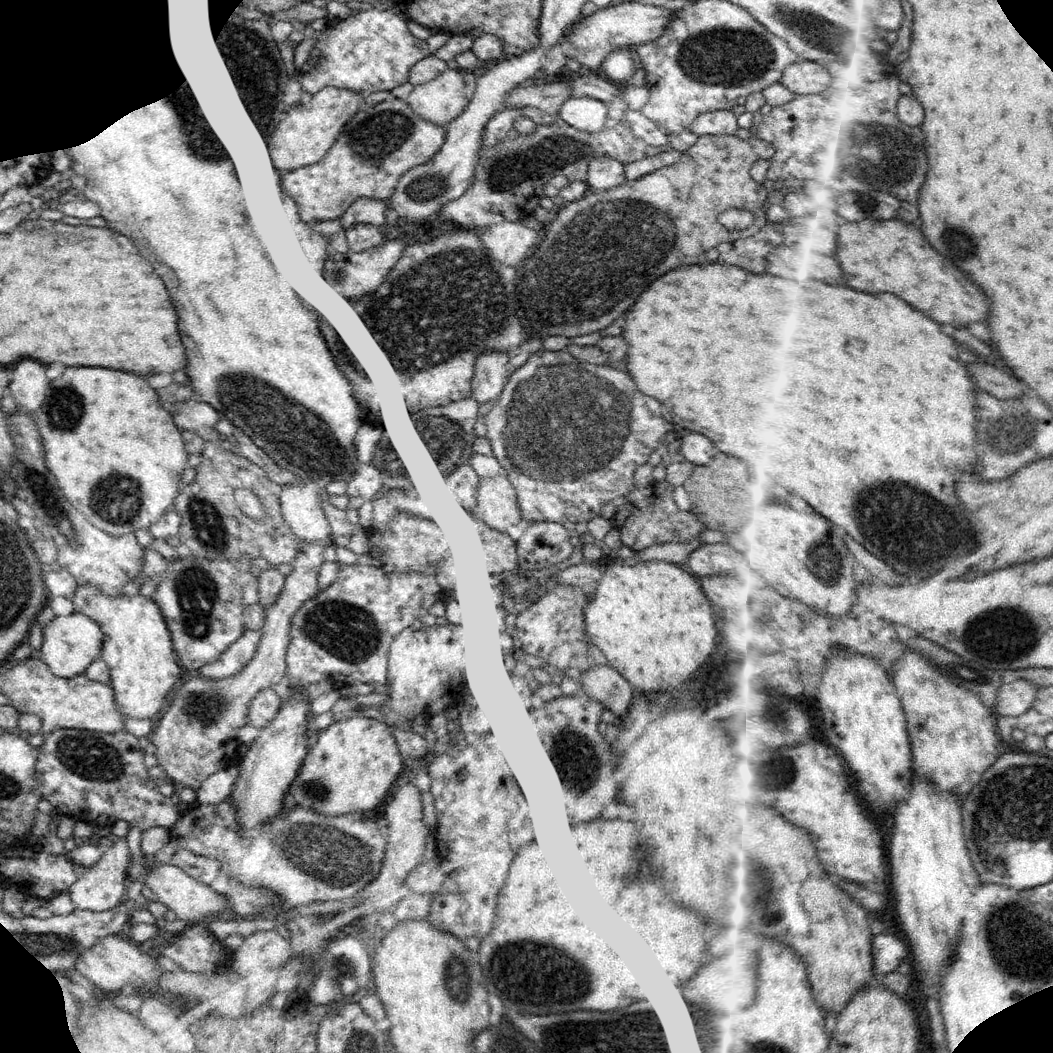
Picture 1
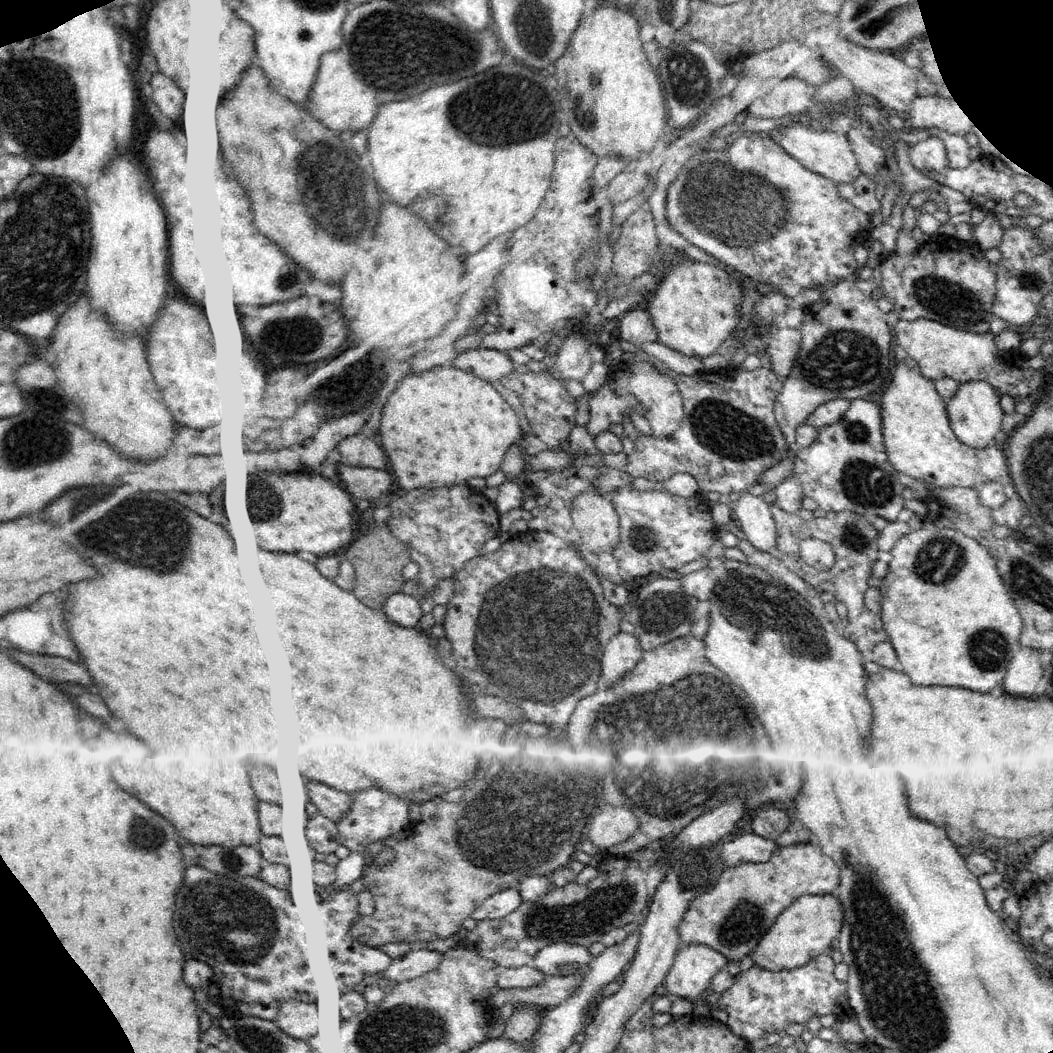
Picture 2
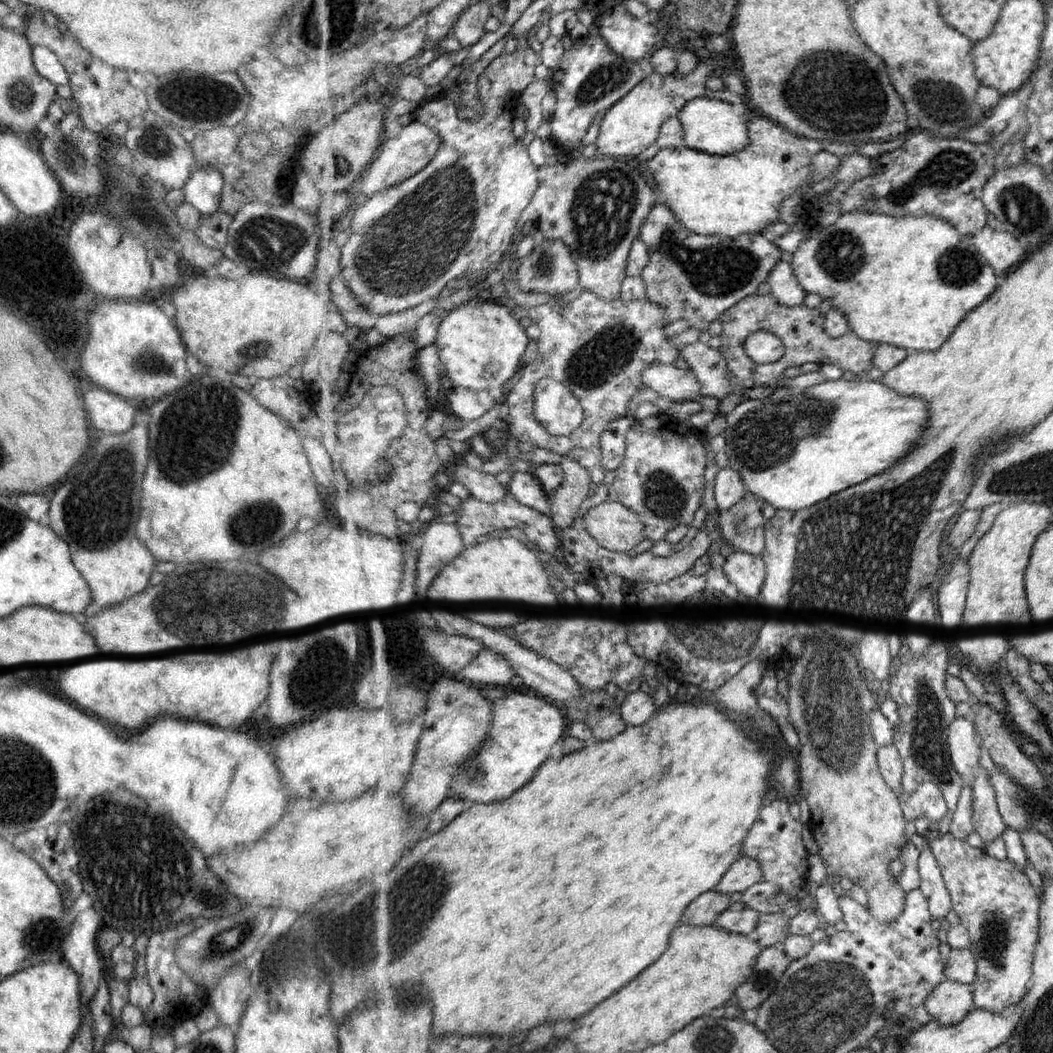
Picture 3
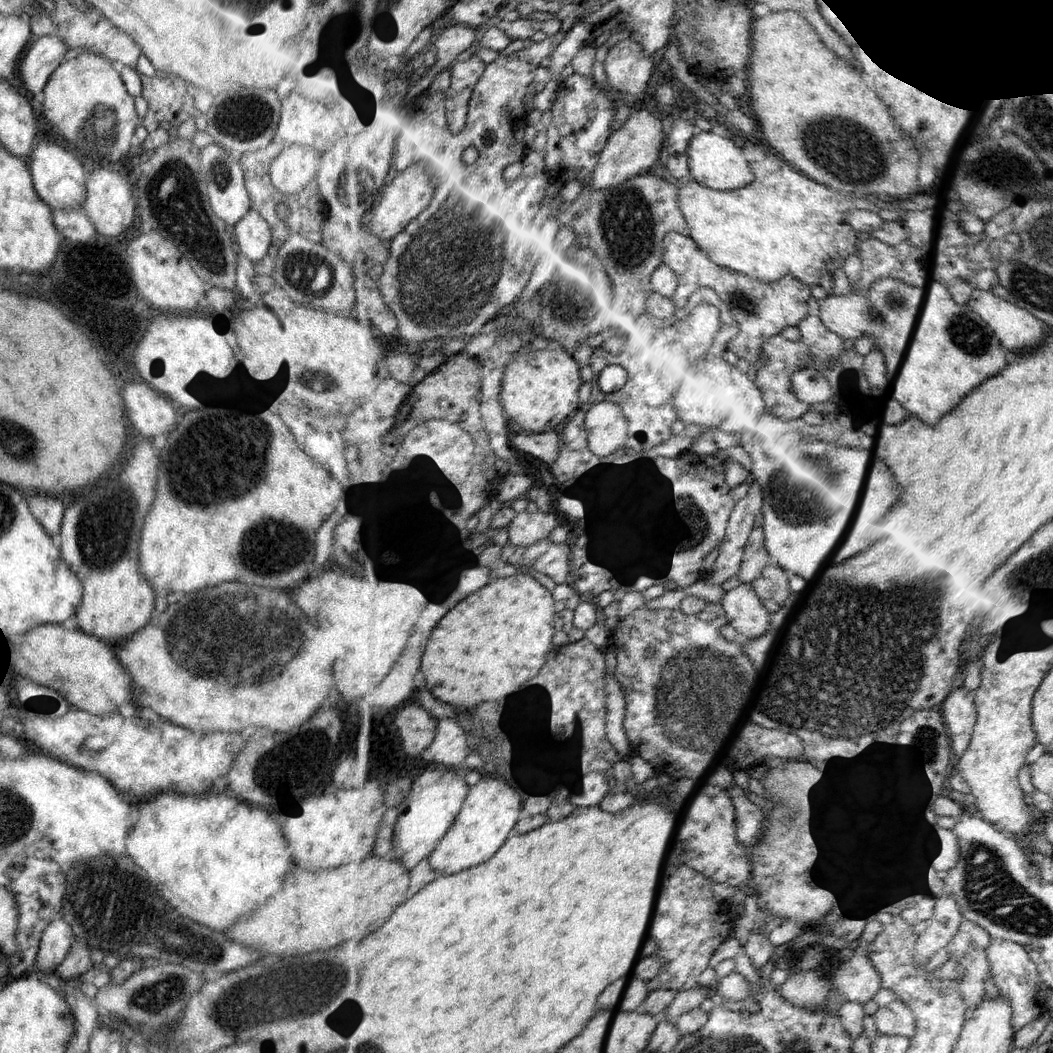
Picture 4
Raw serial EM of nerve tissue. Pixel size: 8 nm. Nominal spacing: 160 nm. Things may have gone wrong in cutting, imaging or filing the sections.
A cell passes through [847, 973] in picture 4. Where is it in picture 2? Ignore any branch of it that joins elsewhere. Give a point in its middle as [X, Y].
[419, 963]

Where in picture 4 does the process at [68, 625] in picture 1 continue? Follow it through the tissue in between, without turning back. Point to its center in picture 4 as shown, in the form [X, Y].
[720, 163]

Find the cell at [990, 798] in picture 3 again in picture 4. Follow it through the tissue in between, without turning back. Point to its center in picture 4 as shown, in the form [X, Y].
[934, 952]

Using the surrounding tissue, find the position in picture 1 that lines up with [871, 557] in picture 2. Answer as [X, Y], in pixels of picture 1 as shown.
[189, 495]

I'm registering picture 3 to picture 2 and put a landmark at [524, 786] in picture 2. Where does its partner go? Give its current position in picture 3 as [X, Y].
[810, 696]

